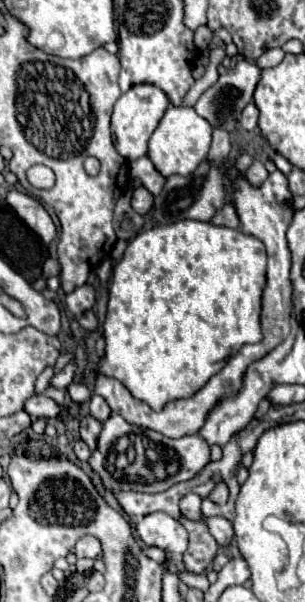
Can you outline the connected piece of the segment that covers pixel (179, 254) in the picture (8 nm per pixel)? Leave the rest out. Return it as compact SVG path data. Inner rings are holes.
M180 220L168 226L154 226L150 230L140 232L124 250L122 260L114 266L112 284L110 284L110 300L108 300L108 312L104 318L104 338L106 338L106 352L98 362L98 368L92 372L94 376L108 376L120 380L134 398L144 400L152 410L162 410L166 402L178 400L178 398L190 398L196 394L214 374L218 374L230 356L234 356L240 346L248 342L260 342L262 340L262 328L260 328L260 298L266 284L266 248L264 244L248 234L242 234L240 230L214 226L210 222L196 222L196 220Z

